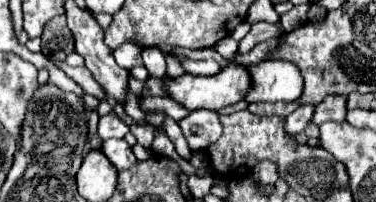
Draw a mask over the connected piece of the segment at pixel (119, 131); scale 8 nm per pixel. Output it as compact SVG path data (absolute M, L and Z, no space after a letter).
M113 113L111 115L105 115L99 119L99 129L97 129L99 137L105 141L105 139L111 139L111 137L117 137L117 139L123 139L127 133L129 133L129 127L117 119Z

